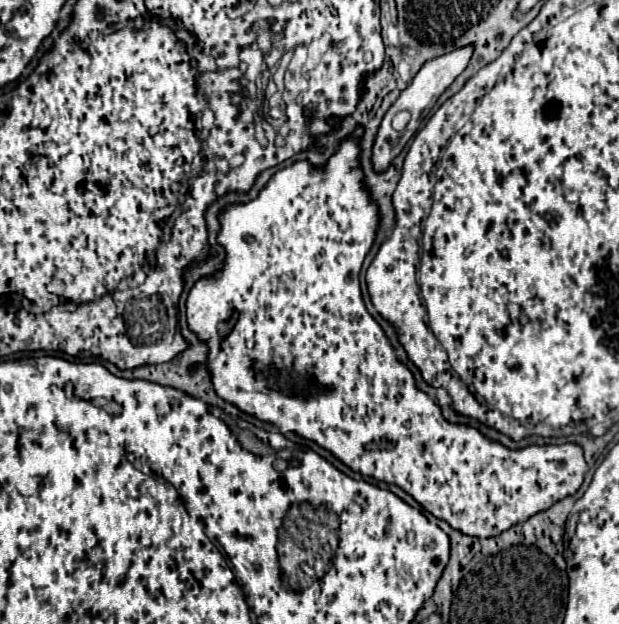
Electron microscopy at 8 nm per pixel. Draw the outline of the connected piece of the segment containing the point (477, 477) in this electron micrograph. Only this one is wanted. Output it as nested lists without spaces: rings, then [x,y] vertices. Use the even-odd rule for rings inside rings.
[[[356,125],[348,141],[340,141],[336,145],[336,153],[318,169],[314,169],[306,159],[296,161],[290,167],[284,167],[276,171],[268,185],[258,193],[254,201],[248,203],[228,203],[222,213],[218,215],[220,231],[218,231],[218,245],[224,249],[224,261],[222,267],[216,269],[212,275],[200,277],[194,287],[188,293],[186,299],[186,317],[188,327],[196,337],[208,345],[208,367],[212,385],[216,389],[216,395],[240,411],[254,415],[260,421],[274,423],[284,434],[293,432],[308,441],[318,443],[322,449],[330,451],[336,459],[340,459],[344,465],[348,465],[352,471],[362,473],[366,477],[374,477],[376,481],[394,483],[400,489],[404,489],[408,495],[412,495],[428,513],[434,517],[446,521],[454,529],[462,531],[464,535],[474,537],[494,537],[502,531],[510,529],[512,525],[526,521],[538,511],[548,509],[562,497],[568,497],[578,491],[578,487],[584,481],[584,473],[588,471],[588,463],[584,459],[584,449],[578,443],[564,443],[564,445],[528,445],[522,449],[508,449],[500,445],[498,441],[488,439],[482,435],[476,427],[470,427],[466,423],[450,423],[444,419],[440,405],[424,391],[418,389],[416,379],[412,371],[398,359],[396,349],[390,345],[384,329],[378,325],[378,321],[368,313],[362,293],[360,293],[360,269],[364,263],[364,257],[372,249],[378,229],[380,229],[380,211],[376,201],[372,199],[370,191],[364,185],[364,171],[360,165],[360,153],[362,153],[362,135],[364,127]]]

